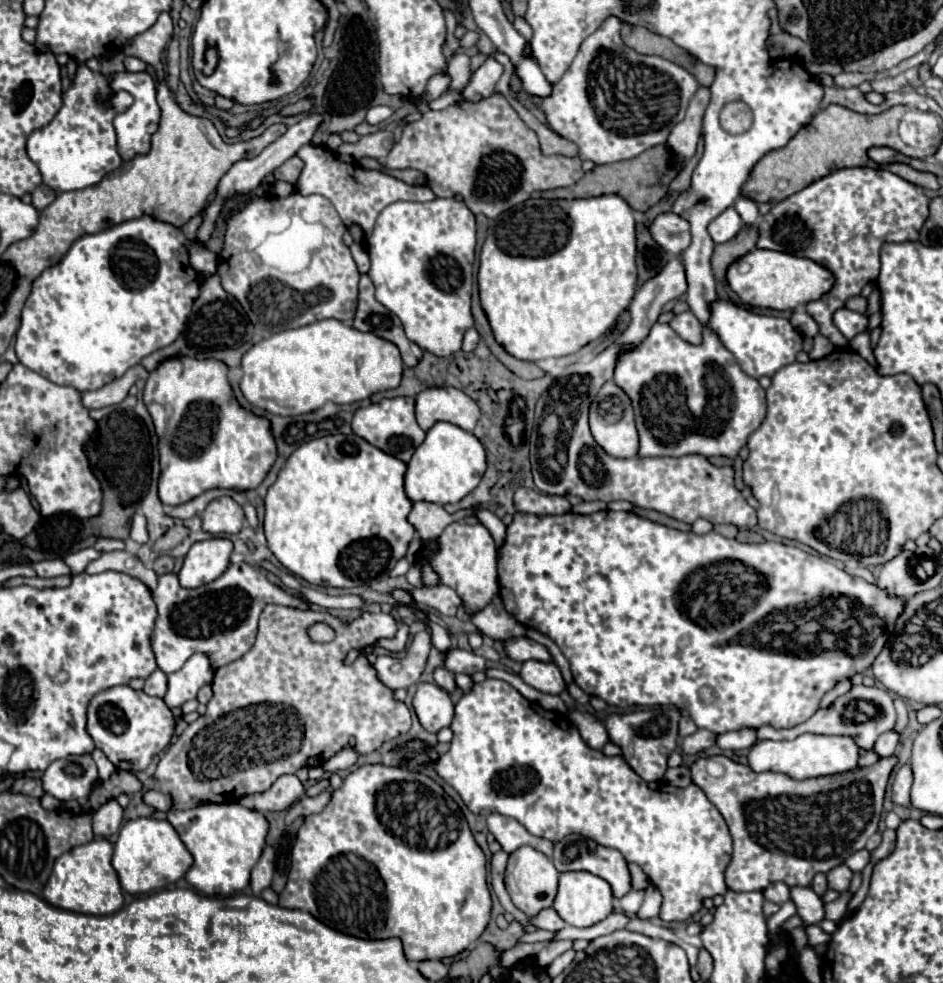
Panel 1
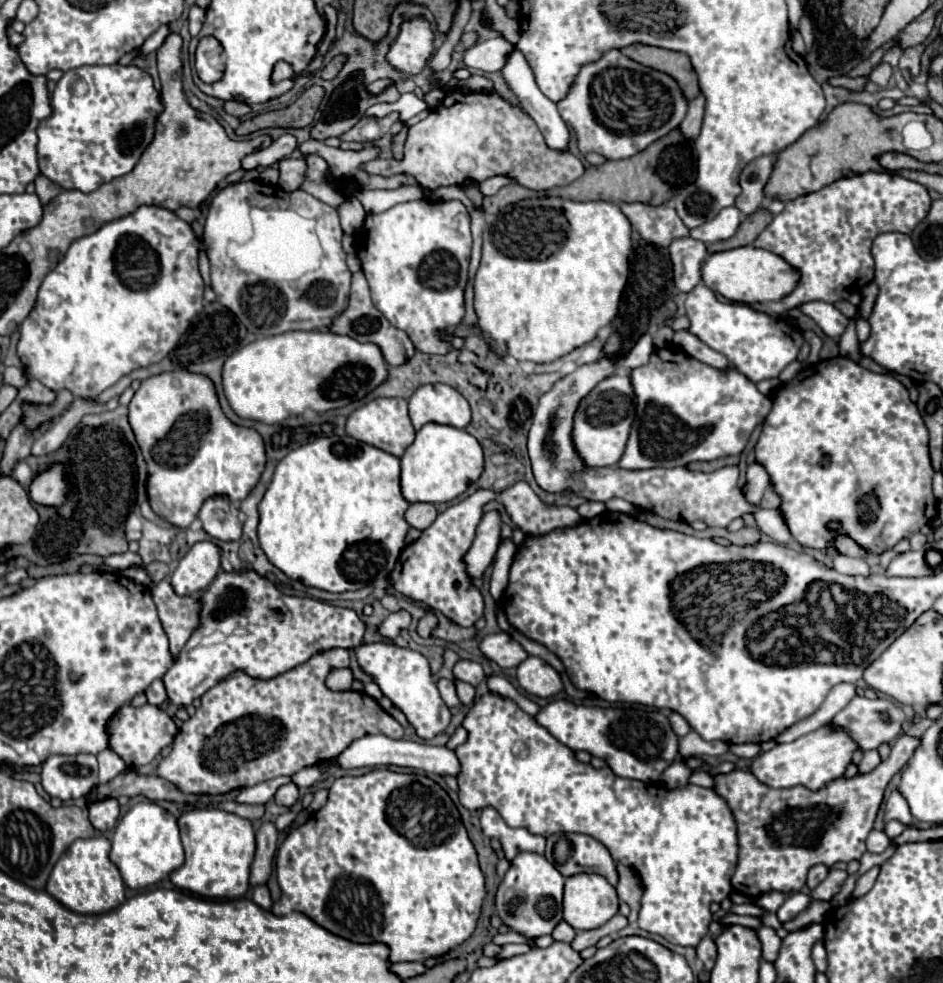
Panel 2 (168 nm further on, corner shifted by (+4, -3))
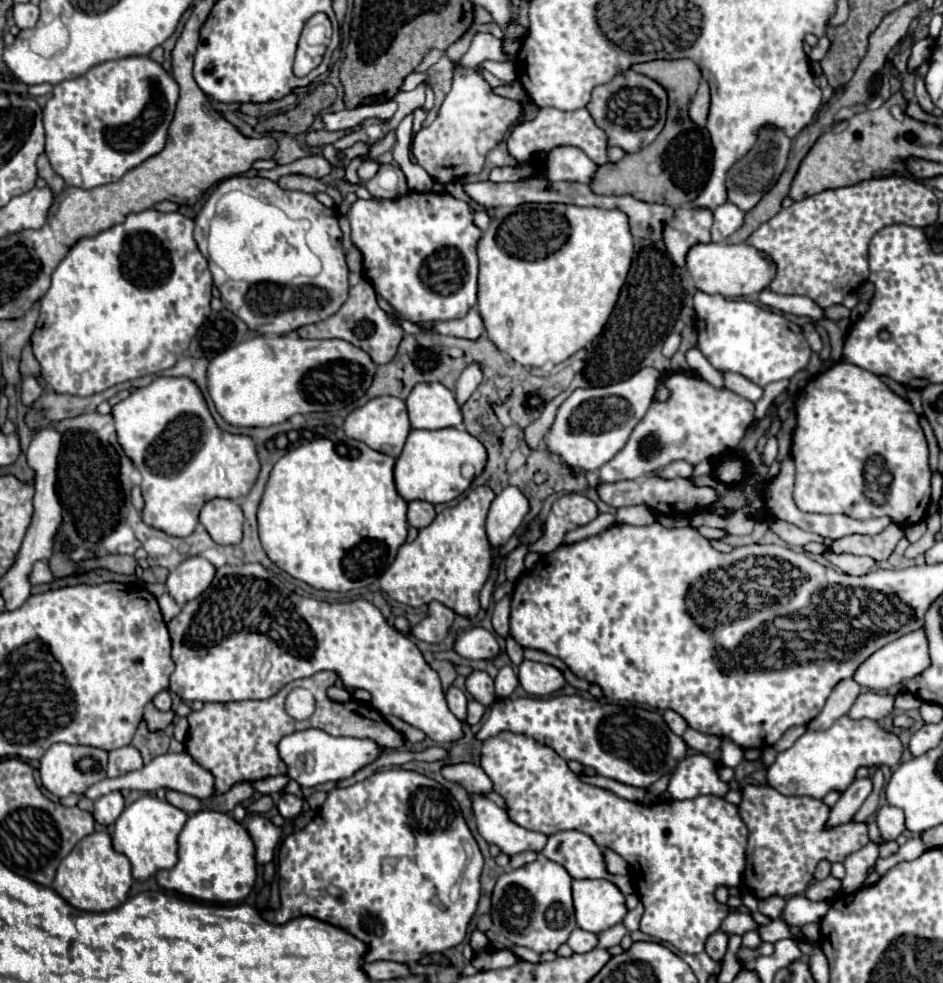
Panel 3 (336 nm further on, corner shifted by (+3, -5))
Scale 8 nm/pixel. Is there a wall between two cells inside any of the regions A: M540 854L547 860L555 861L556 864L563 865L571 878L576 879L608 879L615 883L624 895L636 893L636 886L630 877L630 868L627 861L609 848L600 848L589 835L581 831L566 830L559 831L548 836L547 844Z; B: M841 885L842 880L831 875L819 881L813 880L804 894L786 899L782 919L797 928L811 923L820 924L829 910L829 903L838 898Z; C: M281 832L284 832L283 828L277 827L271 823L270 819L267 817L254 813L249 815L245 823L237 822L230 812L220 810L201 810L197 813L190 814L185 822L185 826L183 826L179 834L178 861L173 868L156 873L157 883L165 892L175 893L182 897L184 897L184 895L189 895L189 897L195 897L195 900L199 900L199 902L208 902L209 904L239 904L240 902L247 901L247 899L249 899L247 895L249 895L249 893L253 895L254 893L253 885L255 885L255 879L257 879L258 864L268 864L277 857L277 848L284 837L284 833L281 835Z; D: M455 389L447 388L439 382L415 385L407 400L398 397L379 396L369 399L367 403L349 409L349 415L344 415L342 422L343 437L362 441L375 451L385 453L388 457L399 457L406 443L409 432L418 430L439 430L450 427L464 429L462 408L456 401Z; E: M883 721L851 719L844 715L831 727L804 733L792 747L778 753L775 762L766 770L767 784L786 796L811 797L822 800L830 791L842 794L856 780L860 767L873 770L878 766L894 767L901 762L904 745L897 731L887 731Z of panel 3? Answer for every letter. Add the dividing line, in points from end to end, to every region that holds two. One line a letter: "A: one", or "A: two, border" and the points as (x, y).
A: two, border (603, 849), (601, 852), (606, 870), (611, 874), (629, 876)
B: two, border (804, 894), (810, 900), (825, 900), (828, 903)
C: two, border (244, 823), (243, 826), (254, 846), (254, 858), (257, 864)
D: two, border (405, 400), (406, 413), (412, 428)
E: one

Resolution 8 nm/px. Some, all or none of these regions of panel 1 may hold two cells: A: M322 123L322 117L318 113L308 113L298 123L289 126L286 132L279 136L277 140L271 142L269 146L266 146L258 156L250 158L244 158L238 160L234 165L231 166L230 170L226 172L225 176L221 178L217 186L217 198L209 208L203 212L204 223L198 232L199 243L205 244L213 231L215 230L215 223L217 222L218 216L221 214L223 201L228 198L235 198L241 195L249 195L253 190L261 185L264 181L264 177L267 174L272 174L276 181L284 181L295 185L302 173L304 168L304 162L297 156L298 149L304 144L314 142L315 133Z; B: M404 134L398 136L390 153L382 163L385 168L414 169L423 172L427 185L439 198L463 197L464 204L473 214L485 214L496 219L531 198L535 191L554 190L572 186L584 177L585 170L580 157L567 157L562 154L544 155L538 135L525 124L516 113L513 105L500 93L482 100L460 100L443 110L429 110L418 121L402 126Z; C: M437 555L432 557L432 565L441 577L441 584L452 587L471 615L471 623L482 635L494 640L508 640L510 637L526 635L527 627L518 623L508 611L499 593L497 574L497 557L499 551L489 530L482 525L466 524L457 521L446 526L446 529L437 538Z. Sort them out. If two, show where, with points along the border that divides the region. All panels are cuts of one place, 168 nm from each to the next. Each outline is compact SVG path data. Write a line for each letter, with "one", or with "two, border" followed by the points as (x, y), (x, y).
A: two, border (296, 155), (294, 154), (286, 159), (272, 172)
B: one
C: two, border (497, 593), (483, 607), (470, 614)

